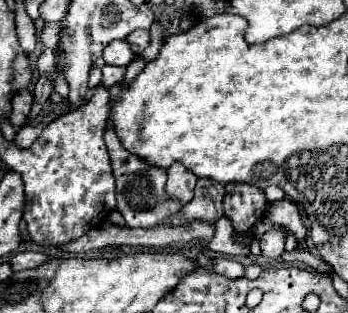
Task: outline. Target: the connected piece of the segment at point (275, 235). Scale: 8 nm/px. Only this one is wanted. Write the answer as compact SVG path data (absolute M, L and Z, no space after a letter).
M277 226L261 236L261 256L267 260L277 260L285 250L285 228Z

